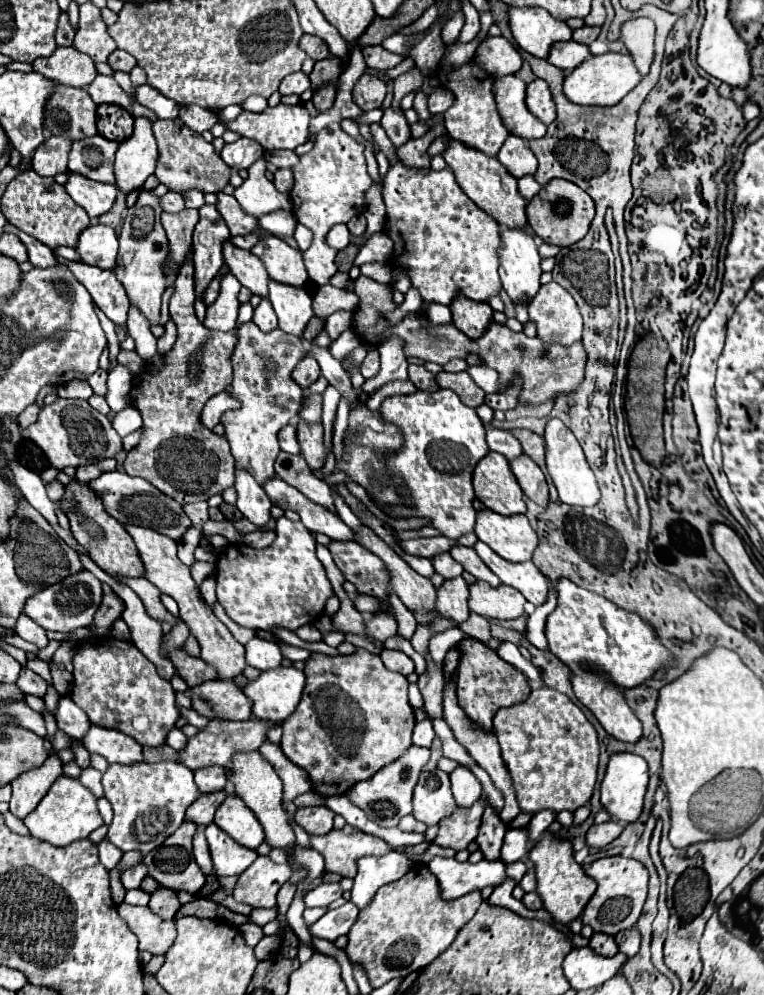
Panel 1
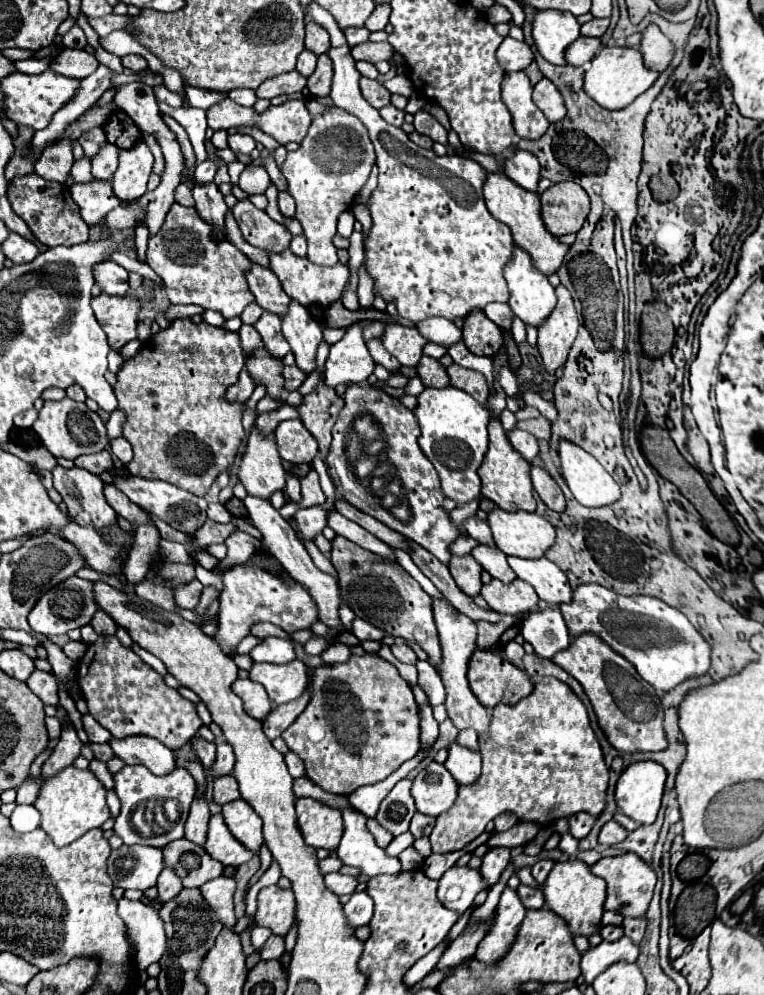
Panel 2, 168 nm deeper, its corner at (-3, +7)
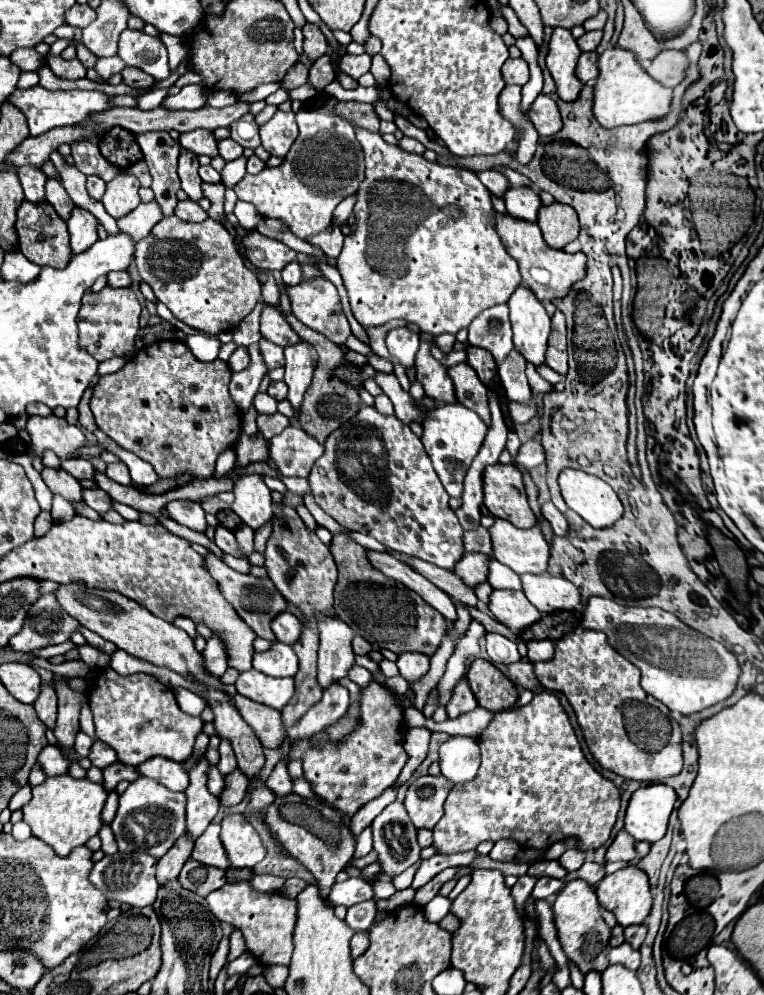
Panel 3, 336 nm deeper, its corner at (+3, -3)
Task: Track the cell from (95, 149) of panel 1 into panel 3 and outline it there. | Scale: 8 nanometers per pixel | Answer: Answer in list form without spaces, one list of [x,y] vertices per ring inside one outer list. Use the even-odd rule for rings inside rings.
[[[89,176],[87,178],[87,190],[89,190],[89,194],[93,196],[93,198],[97,198],[97,200],[101,200],[101,196],[103,196],[103,192],[105,192],[105,182],[99,178],[99,176]]]

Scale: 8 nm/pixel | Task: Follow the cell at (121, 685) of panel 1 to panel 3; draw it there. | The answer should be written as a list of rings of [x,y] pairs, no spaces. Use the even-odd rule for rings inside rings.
[[[103,668],[93,678],[87,700],[93,712],[97,738],[111,746],[117,758],[129,766],[137,766],[151,756],[163,756],[175,762],[187,760],[203,726],[199,716],[185,714],[177,706],[171,688],[149,674],[121,676],[113,668]]]

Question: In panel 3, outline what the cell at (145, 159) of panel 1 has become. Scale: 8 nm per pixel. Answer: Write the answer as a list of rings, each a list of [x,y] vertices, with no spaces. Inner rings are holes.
[[[119,172],[115,180],[107,182],[107,192],[103,194],[101,202],[113,218],[121,218],[129,214],[135,206],[141,204],[139,178],[131,172]]]

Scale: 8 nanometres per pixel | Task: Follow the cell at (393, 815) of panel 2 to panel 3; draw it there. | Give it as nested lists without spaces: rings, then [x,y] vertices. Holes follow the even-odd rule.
[[[391,802],[371,824],[373,848],[379,854],[381,872],[395,878],[419,860],[417,828],[411,824],[403,802]]]

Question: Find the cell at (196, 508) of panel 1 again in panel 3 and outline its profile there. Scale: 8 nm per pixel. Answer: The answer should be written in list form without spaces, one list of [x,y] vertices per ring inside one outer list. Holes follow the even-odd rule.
[[[217,526],[217,528],[215,528],[215,544],[217,544],[223,552],[227,552],[227,554],[243,556],[243,554],[239,554],[239,550],[237,550],[237,542],[235,542],[233,532],[227,530],[227,528],[223,528],[223,526]]]

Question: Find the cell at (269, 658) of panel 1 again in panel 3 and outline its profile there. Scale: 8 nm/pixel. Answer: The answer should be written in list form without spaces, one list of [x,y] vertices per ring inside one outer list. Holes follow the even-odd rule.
[[[277,642],[267,652],[253,656],[253,668],[267,676],[295,676],[297,656],[291,646]]]

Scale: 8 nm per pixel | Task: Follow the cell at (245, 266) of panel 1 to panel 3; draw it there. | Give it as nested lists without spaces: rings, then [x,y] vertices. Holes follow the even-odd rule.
[[[265,302],[261,312],[261,334],[279,346],[295,344],[295,340],[299,340],[295,330],[287,324],[283,312],[277,306],[265,304]]]

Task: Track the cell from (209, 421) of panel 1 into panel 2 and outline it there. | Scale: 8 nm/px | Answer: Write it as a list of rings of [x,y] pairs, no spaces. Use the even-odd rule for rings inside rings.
[[[243,368],[239,380],[227,390],[227,400],[229,400],[229,402],[241,402],[241,404],[245,404],[245,402],[249,400],[249,396],[253,394],[255,386],[257,386],[257,384],[253,382],[249,370]]]

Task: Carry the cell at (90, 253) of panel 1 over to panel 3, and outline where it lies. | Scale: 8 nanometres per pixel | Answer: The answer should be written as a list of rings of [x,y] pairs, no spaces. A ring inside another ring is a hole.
[[[153,202],[149,204],[139,204],[133,212],[129,212],[127,216],[117,220],[117,226],[123,234],[131,236],[133,242],[139,242],[143,238],[149,236],[149,232],[153,230],[153,226],[163,218],[163,214],[159,212],[159,206],[155,206]]]

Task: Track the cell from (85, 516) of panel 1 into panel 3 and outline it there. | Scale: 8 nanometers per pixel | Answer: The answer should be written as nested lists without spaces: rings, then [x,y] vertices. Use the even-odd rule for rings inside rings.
[[[43,468],[41,472],[43,476],[43,482],[47,484],[47,488],[53,492],[53,494],[59,494],[63,496],[67,502],[77,502],[81,504],[83,502],[83,488],[79,484],[79,480],[75,480],[73,476],[69,476],[63,468],[59,470],[51,470],[51,468]]]

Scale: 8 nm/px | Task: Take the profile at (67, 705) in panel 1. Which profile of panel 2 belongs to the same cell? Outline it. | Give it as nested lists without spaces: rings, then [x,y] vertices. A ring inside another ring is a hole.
[[[83,716],[83,726],[85,726],[89,740],[95,742],[95,744],[105,744],[105,742],[111,740],[109,730],[105,730],[93,716]]]

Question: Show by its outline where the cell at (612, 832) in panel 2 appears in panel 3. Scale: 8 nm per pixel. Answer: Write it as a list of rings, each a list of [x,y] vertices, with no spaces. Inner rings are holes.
[[[621,830],[615,840],[611,842],[611,846],[607,848],[607,854],[605,854],[605,860],[607,862],[617,862],[617,860],[623,860],[623,862],[629,862],[635,858],[635,848],[633,848],[633,838]]]

